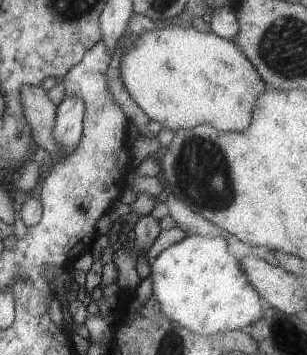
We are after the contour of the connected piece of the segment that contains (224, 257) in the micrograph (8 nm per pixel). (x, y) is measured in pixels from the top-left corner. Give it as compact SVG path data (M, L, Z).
M189 234L177 243L163 249L149 265L149 278L151 279L151 296L157 301L161 315L167 321L175 321L183 329L207 337L215 333L233 331L250 325L253 321L261 319L264 303L255 293L255 289L245 279L245 273L239 267L239 261L227 252L225 237L209 237L209 235Z

